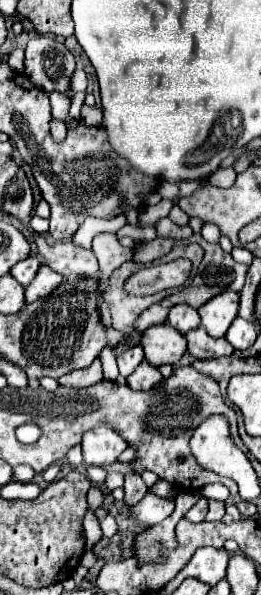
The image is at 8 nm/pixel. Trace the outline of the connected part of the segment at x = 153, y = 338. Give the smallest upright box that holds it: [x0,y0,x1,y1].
[141,326,187,368]

